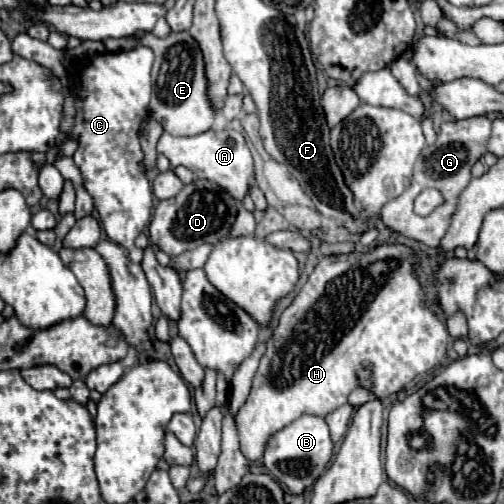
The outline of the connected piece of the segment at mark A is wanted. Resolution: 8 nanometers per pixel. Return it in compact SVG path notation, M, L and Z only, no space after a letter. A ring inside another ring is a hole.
M207 130L197 136L171 136L167 132L161 134L157 142L157 152L165 154L171 162L171 166L185 166L195 176L207 178L219 186L223 186L229 194L235 194L235 198L243 200L249 188L249 178L253 176L253 158L245 144L245 138L241 132L235 130Z

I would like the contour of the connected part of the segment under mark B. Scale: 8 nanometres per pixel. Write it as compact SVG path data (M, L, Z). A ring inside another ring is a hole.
M305 414L303 418L295 420L293 424L285 426L283 430L275 432L269 438L265 446L265 454L263 454L263 464L267 472L275 476L289 492L301 494L307 486L311 486L325 472L325 466L331 458L331 450L333 450L333 444L331 444L329 430L323 418Z

